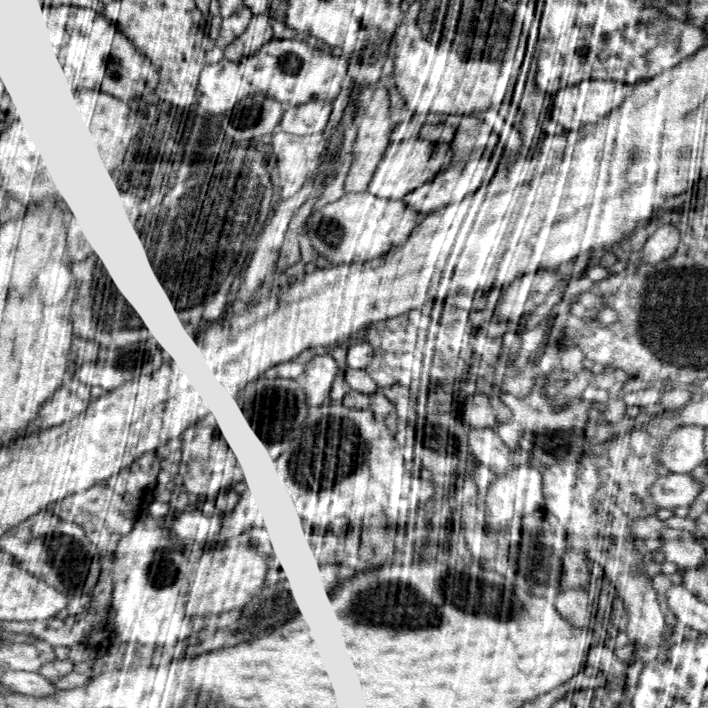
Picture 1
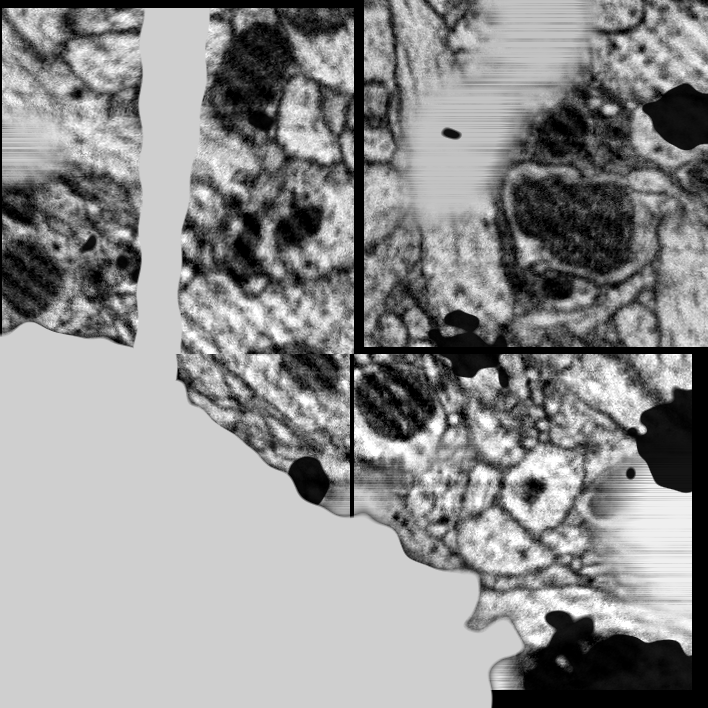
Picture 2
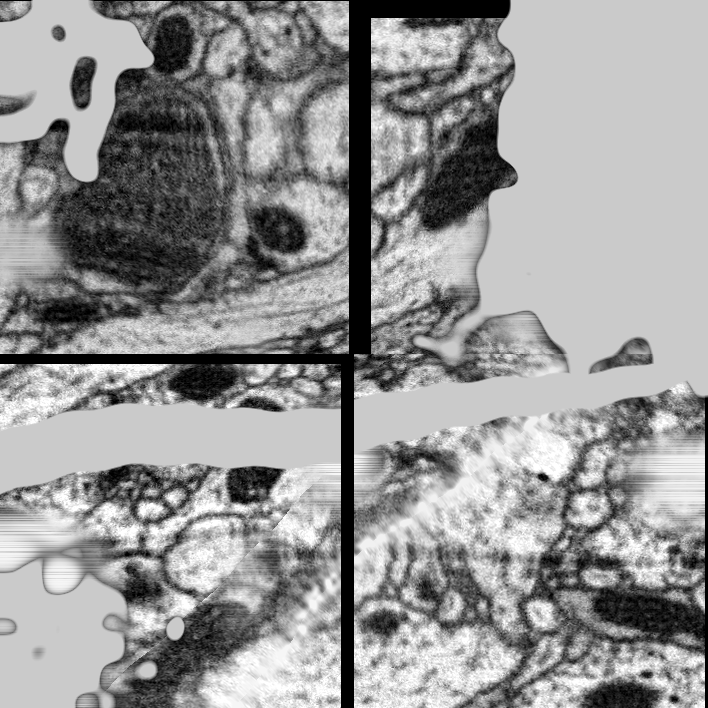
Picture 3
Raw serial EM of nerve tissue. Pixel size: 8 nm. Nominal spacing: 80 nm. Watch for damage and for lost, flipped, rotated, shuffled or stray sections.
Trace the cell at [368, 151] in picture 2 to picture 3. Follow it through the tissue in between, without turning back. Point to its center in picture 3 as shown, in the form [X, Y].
[378, 143]

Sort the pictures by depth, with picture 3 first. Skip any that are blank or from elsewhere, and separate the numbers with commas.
3, 1, 2

